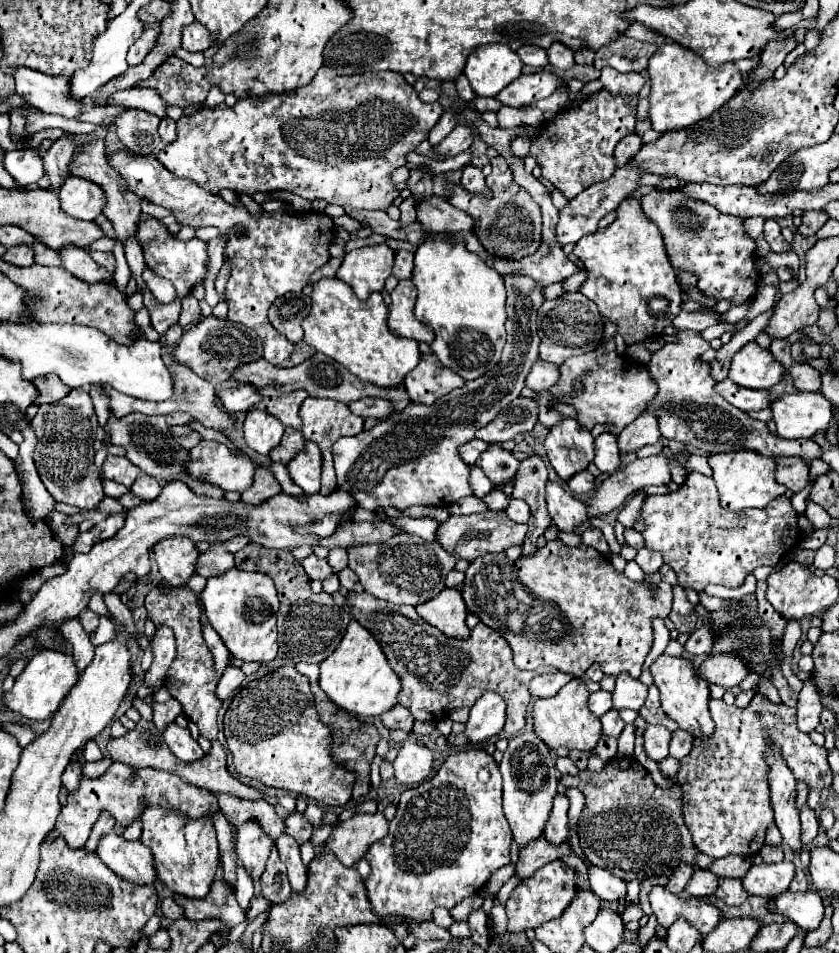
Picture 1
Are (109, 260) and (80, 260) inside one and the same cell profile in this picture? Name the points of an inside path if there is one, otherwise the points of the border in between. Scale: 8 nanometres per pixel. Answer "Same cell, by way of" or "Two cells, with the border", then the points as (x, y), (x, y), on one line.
Two cells, with the border (89, 252), (89, 255), (91, 255), (91, 257), (97, 263), (99, 263), (99, 265), (106, 267), (107, 271), (114, 272)

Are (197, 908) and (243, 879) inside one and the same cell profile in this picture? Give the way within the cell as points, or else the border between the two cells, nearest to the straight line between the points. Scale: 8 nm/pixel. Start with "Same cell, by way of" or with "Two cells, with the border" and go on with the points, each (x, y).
Two cells, with the border (234, 888), (237, 903), (239, 903), (239, 905), (244, 910), (246, 910)

